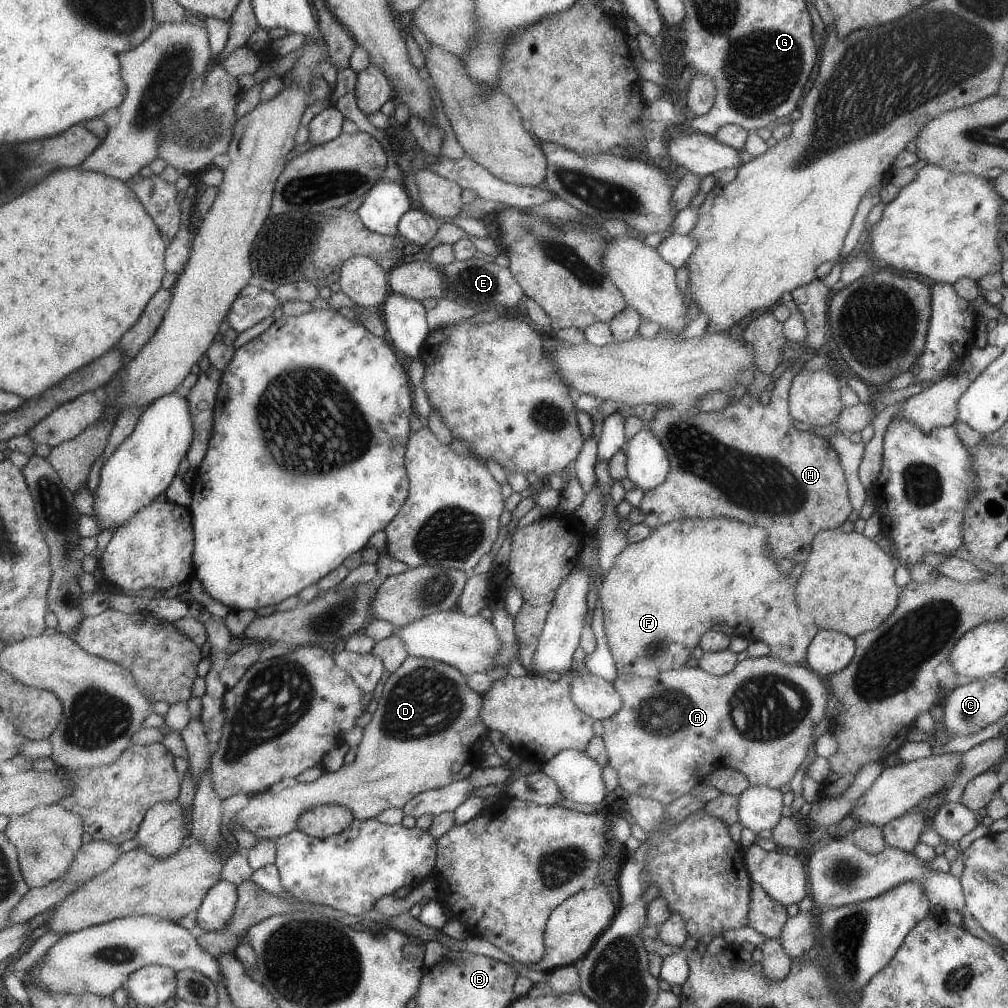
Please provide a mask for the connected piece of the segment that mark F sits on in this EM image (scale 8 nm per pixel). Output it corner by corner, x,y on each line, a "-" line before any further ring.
685,518
669,522
667,525
655,528
651,534
638,543
629,544
614,560
614,564
610,566
610,570
604,574
602,582
597,585
593,600
601,602
601,608
604,617
604,628
606,640
609,650
613,656
616,672
621,674
632,674
640,678
655,677
658,673
667,670
678,670
686,664
686,660
690,660
690,652
694,650
694,646
698,644
698,636
702,634
694,634
694,632
706,632
710,628
710,610
712,610
712,622
716,624
728,624
732,628
736,628
743,638
746,638
750,643
762,640
771,647
770,653
774,658
783,660
788,664
806,664
807,649
810,648
811,642
814,640
819,628
815,622
803,624
800,620
800,609
796,602
797,579
792,578
790,574
780,572
778,564
766,556
767,549
767,530
764,527
750,526
738,520
731,518

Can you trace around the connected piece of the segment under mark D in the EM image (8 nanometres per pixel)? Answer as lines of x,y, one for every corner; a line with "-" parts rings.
408,655
408,658
400,664
400,668
395,670
391,676
384,683
384,688
382,690
382,695
378,701
377,710
373,713
372,720
366,724
363,728
362,741
358,745
358,750
354,758
354,762
350,764
345,764
340,770
328,773
324,772
323,776
314,782
298,783
291,788
281,790
280,792
272,792
272,789
264,790
263,793
249,795
248,804
238,810
238,812
226,812
224,816
221,816
221,822
224,822
226,828
232,828
232,826
240,826
248,832
252,832
254,836
259,839
264,838
278,838
282,835
291,833
298,829
299,816
310,810
316,808
316,806
322,806
324,804
336,804
348,807
352,810
352,814
355,814
355,820
367,821
368,819
376,819
376,816
384,812
388,808
403,808
408,801
412,798
418,796
420,793
426,792
427,790
434,790
442,788
443,786
448,786
452,782
458,782
459,780
464,780
470,775
474,768
481,767
482,760
484,760
486,754
482,752
482,742
487,739
489,734
489,729
486,724
482,721
480,716
480,710
482,708
483,696
478,694
475,690
472,690
468,684
466,684
466,675
462,671
456,670
456,667
450,666
448,663
440,662
437,660
415,657

